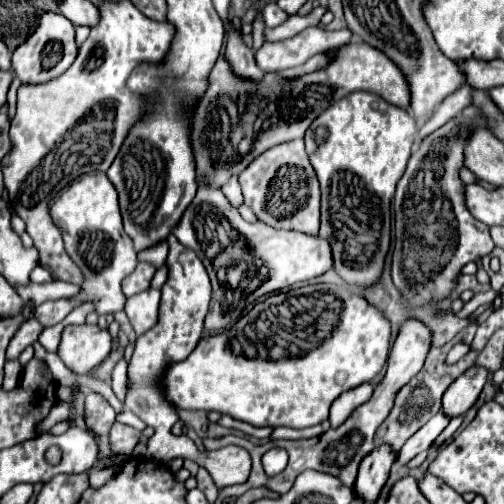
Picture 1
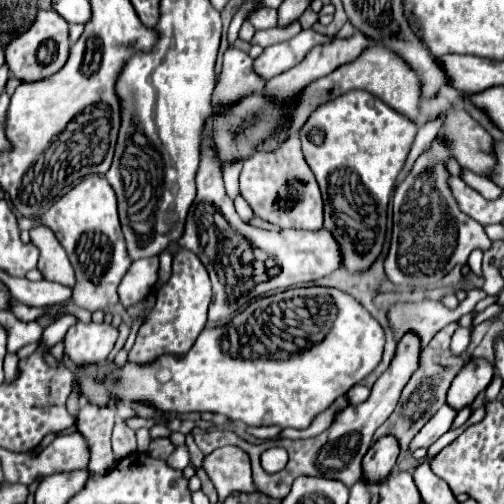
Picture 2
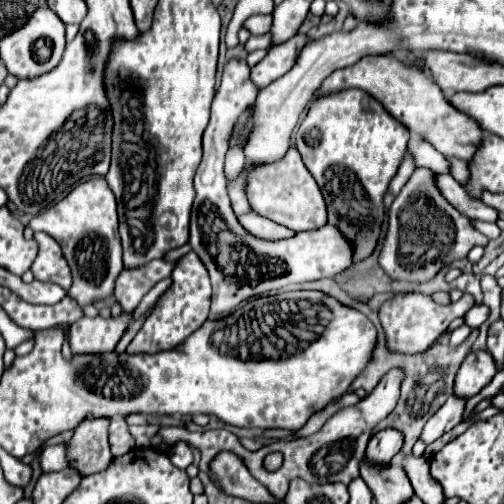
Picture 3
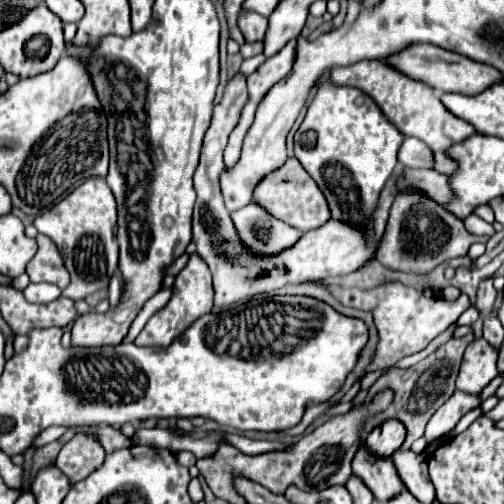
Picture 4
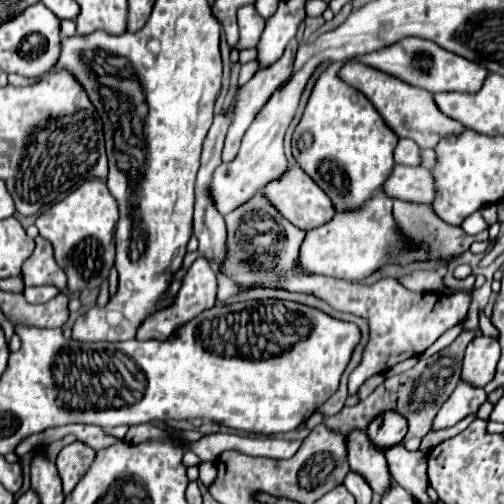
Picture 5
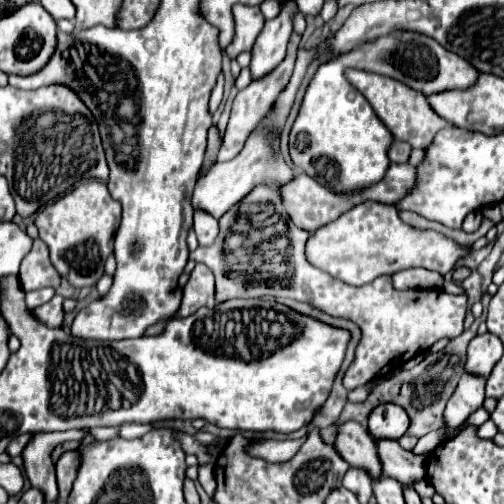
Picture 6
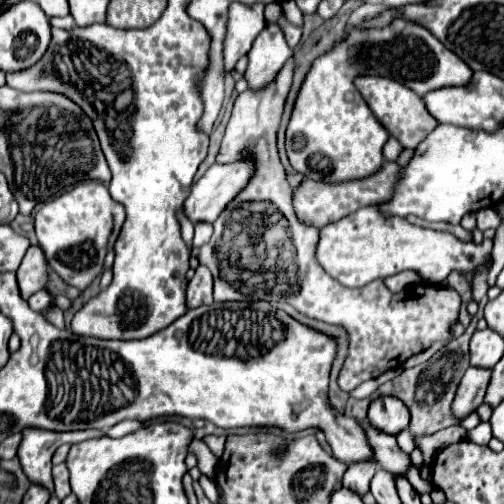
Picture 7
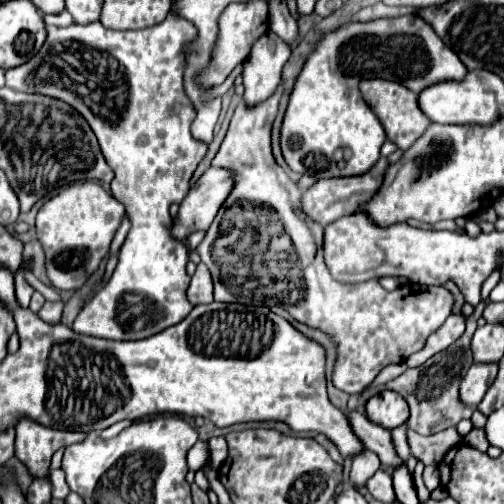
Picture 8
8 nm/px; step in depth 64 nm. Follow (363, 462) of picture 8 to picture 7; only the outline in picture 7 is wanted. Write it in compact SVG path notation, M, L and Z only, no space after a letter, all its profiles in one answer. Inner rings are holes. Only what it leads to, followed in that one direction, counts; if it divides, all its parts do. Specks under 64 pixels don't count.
M372 460L372 464L352 464L348 466L342 484L350 490L354 490L358 496L364 496L370 492L370 480L376 472L376 462Z

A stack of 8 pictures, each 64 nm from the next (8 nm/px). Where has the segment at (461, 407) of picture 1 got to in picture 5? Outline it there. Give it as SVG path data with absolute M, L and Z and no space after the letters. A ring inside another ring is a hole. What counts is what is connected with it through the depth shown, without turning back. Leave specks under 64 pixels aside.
M476 336L466 348L460 380L474 388L484 388L494 378L498 358L500 358L498 340Z

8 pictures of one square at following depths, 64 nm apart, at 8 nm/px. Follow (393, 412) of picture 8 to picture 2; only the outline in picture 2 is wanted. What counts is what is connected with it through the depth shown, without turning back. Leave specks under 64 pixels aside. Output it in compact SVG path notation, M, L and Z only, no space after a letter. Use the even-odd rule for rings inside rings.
M384 436L380 442L374 442L372 448L366 452L362 460L362 470L364 470L364 480L366 484L380 484L384 478L388 478L392 466L396 464L396 458L400 454L400 448L396 440Z

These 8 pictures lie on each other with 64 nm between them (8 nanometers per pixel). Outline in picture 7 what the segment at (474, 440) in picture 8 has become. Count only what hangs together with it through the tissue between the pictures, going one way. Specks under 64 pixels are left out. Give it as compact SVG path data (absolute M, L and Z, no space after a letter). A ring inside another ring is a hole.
M480 422L476 428L468 430L468 440L476 442L476 444L488 444L492 438L492 426L490 422Z

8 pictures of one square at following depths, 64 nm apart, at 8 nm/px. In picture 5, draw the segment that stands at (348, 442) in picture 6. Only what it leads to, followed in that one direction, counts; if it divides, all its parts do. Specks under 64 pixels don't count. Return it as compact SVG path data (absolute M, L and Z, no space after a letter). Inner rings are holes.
M353 430L347 434L350 470L364 476L376 494L384 494L392 486L392 476L382 450L374 448L366 432Z

